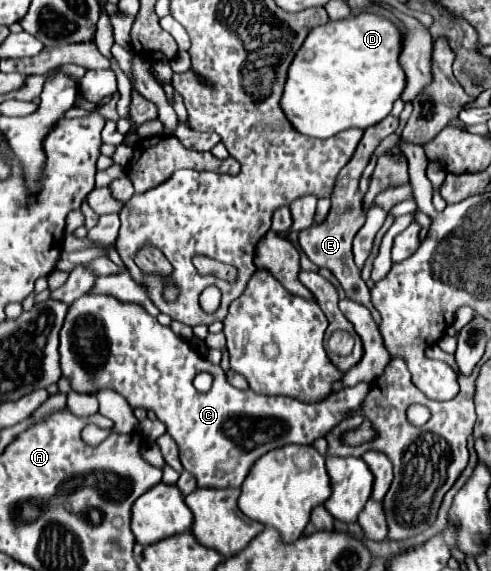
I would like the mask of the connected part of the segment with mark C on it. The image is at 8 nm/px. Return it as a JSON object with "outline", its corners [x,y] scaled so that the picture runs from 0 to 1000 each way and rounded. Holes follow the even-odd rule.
{"outline":[[[210,515],[165,518],[141,536],[132,567],[124,574],[120,620],[128,658],[145,665],[149,683],[193,690],[206,680],[230,680],[271,715],[287,711],[312,718],[316,729],[340,746],[348,767],[360,774],[369,813],[401,837],[405,855],[487,855],[511,813],[527,799],[580,778],[633,778],[642,767],[662,764],[703,732],[711,718],[727,715],[752,687],[752,673],[731,669],[719,680],[678,687],[658,704],[617,708],[589,694],[536,694],[511,683],[487,683],[458,665],[450,641],[413,630],[373,592],[352,585],[348,574],[328,571],[295,539],[283,539],[283,532],[251,532],[246,525]],[[409,648],[422,648],[434,658],[434,676],[418,690],[393,676],[393,662]]]}

